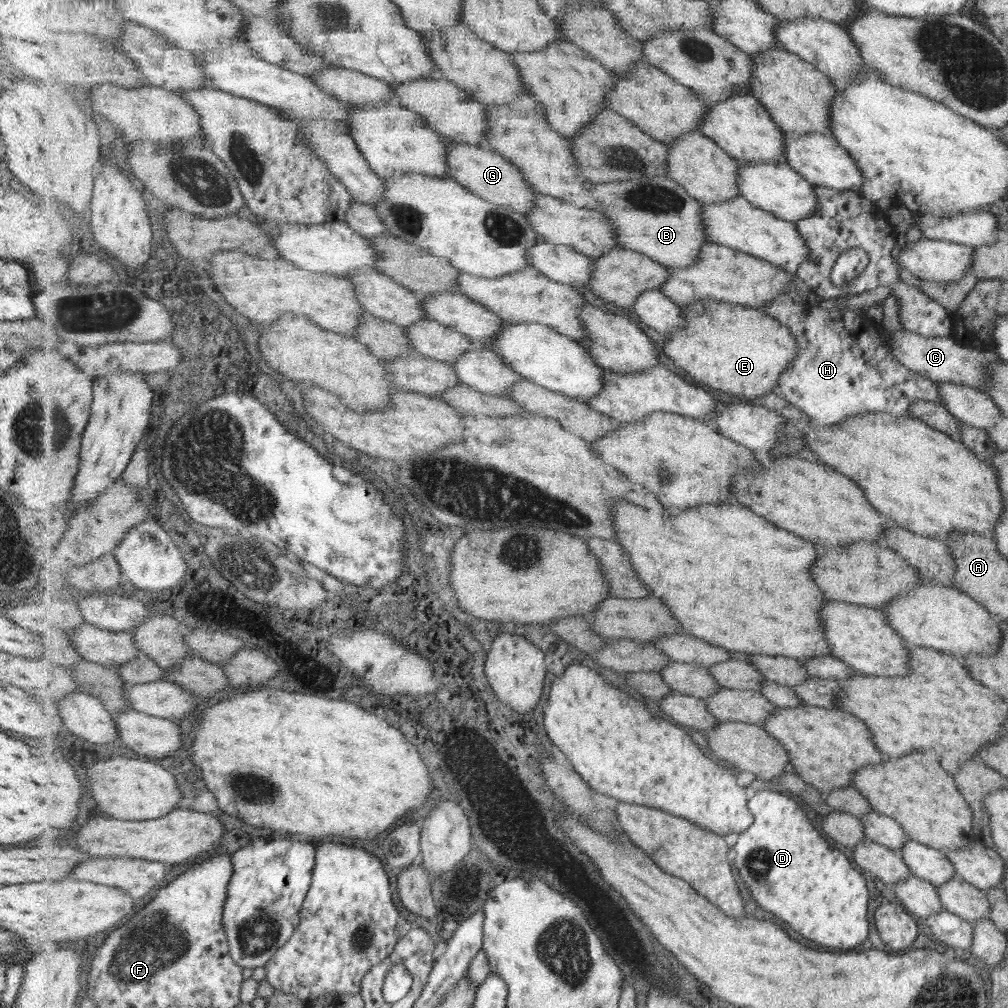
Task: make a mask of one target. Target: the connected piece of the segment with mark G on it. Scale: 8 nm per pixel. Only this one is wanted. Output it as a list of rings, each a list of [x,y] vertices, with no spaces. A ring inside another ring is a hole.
[[[450,141],[448,165],[451,178],[472,190],[473,194],[477,194],[489,202],[510,207],[511,210],[524,215],[533,210],[535,190],[523,177],[522,170],[492,148],[467,142]]]

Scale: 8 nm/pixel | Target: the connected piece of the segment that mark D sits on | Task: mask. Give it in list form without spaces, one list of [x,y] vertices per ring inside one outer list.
[[[773,790],[757,791],[748,801],[754,815],[754,824],[745,834],[739,834],[739,842],[733,847],[737,856],[732,858],[741,878],[751,888],[753,898],[769,912],[787,922],[787,926],[801,936],[829,946],[829,948],[855,948],[867,940],[871,924],[869,924],[869,890],[865,876],[855,868],[855,864],[841,852],[836,850],[831,840],[813,826],[811,818],[803,810],[801,804],[789,798],[785,793]]]

